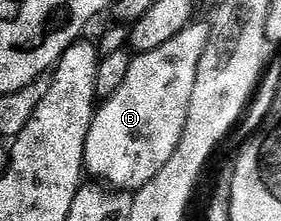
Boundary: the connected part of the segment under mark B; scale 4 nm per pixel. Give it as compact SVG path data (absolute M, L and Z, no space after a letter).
M201 19L195 20L176 39L168 39L164 47L156 47L156 51L137 54L128 67L128 75L124 75L124 83L111 97L105 98L97 106L92 127L86 140L85 172L91 178L105 183L115 191L137 191L144 187L150 179L172 157L184 135L185 121L188 119L189 101L192 99L193 87L196 85L197 65L205 53L209 42L211 26Z

